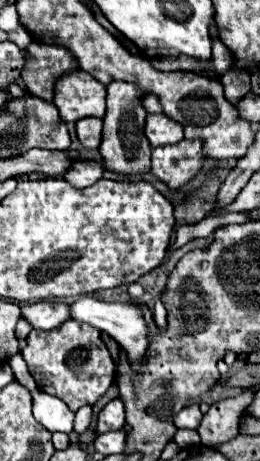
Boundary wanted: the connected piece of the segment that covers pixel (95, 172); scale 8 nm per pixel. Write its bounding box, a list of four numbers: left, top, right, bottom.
[64,161,104,189]

